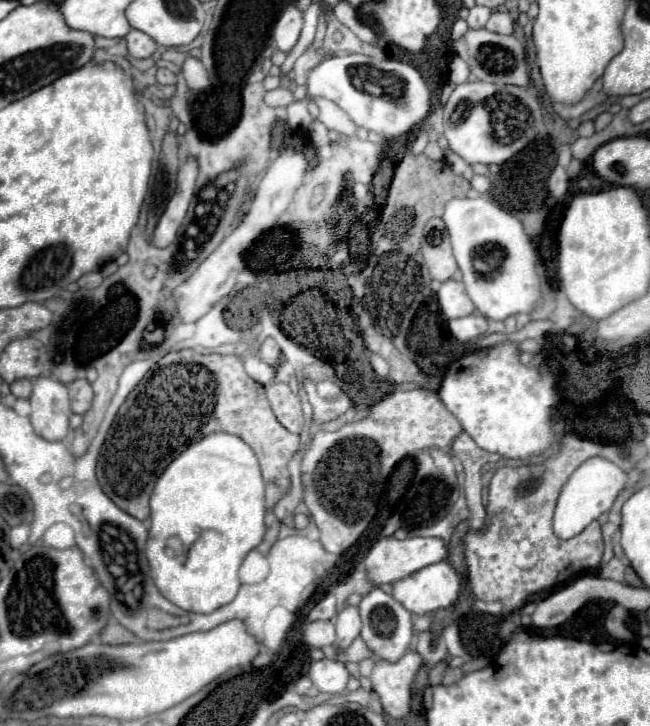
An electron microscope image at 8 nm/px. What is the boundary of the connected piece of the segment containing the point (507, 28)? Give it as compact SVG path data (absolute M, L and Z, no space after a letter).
M496 11L496 13L492 13L492 17L488 19L486 29L488 29L488 31L494 31L494 33L510 35L510 33L514 31L514 21L512 21L512 17L510 17L508 11Z

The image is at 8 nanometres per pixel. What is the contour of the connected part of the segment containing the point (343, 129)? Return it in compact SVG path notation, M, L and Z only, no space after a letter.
M318 99L316 103L320 107L318 121L322 121L328 129L340 131L344 135L354 135L356 133L356 125L350 121L350 117L336 103L332 103L328 99Z

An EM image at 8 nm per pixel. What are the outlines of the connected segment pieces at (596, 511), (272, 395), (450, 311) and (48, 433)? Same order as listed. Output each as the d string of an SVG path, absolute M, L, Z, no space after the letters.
M590 457L586 459L564 483L558 503L556 503L556 513L554 513L554 533L560 539L570 539L578 533L582 533L594 519L598 519L602 513L606 513L622 487L628 481L628 473L622 471L618 465L610 463L608 459L602 457Z
M286 383L266 385L266 395L270 399L270 405L272 405L272 411L274 411L276 419L284 427L292 427L292 423L296 421L296 417L302 417L300 399L290 389L290 385L286 385Z
M454 279L444 281L436 295L438 295L438 303L440 303L440 309L442 309L442 315L446 319L466 317L466 315L476 311L474 303L466 295L464 283L460 283L460 281L454 281Z
M38 377L30 395L30 423L48 441L64 441L70 433L70 399L64 383L52 377Z

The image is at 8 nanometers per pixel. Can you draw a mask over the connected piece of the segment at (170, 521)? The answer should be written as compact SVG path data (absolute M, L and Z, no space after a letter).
M210 433L182 451L158 477L150 495L150 531L146 541L146 557L158 591L184 611L212 613L230 603L238 589L238 569L250 549L258 547L264 533L264 481L258 457L236 435Z

